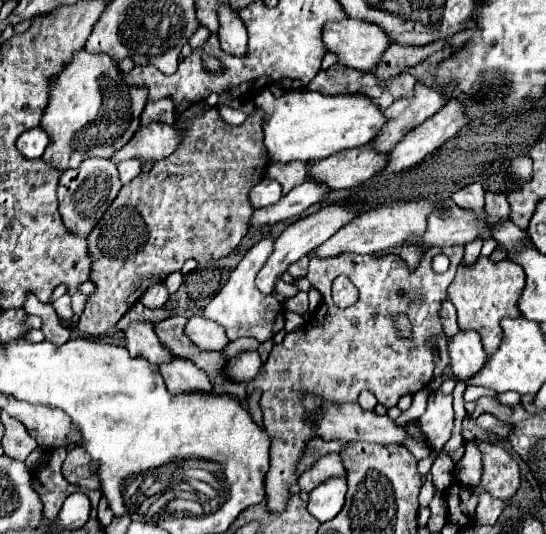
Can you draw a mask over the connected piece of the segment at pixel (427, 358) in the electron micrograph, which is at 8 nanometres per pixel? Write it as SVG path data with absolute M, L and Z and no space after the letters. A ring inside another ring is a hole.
M456 245L456 247L434 247L428 249L418 267L414 271L408 269L408 265L398 257L398 255L386 255L382 259L376 259L372 255L354 255L354 253L342 253L342 257L332 257L328 261L310 257L310 267L308 267L308 279L312 281L312 285L322 293L322 303L316 309L316 313L312 313L312 323L304 325L302 329L288 333L284 337L284 341L280 345L274 345L270 351L270 357L266 361L266 365L260 369L258 377L254 381L248 383L248 393L254 387L262 389L262 399L260 399L260 407L264 413L264 427L270 435L270 471L266 475L266 495L268 495L268 511L272 513L280 513L286 507L286 501L290 497L288 487L292 483L298 481L298 475L294 473L294 465L298 465L298 457L302 455L302 445L306 445L306 441L314 435L310 423L304 421L304 413L302 413L302 395L304 393L314 393L320 397L326 397L328 401L356 401L358 393L362 389L372 391L379 404L390 409L398 405L398 399L408 395L408 393L416 393L424 387L428 387L430 379L432 379L432 371L434 371L434 357L430 347L426 345L426 339L430 335L442 333L442 325L438 321L438 309L442 305L442 301L446 299L446 289L452 283L454 275L456 275L456 267L460 265L464 257L464 247ZM444 253L450 257L450 269L446 273L434 273L432 271L432 257ZM338 275L346 275L354 287L360 291L360 299L356 305L348 307L348 309L338 309L332 301L330 289L332 289L332 281ZM398 291L404 291L404 295L400 297ZM430 295L430 305L432 305L432 313L428 313L428 317L420 323L414 325L414 335L412 339L398 339L394 333L394 321L392 315L406 315L412 323L416 317L416 311L420 307L420 299Z

